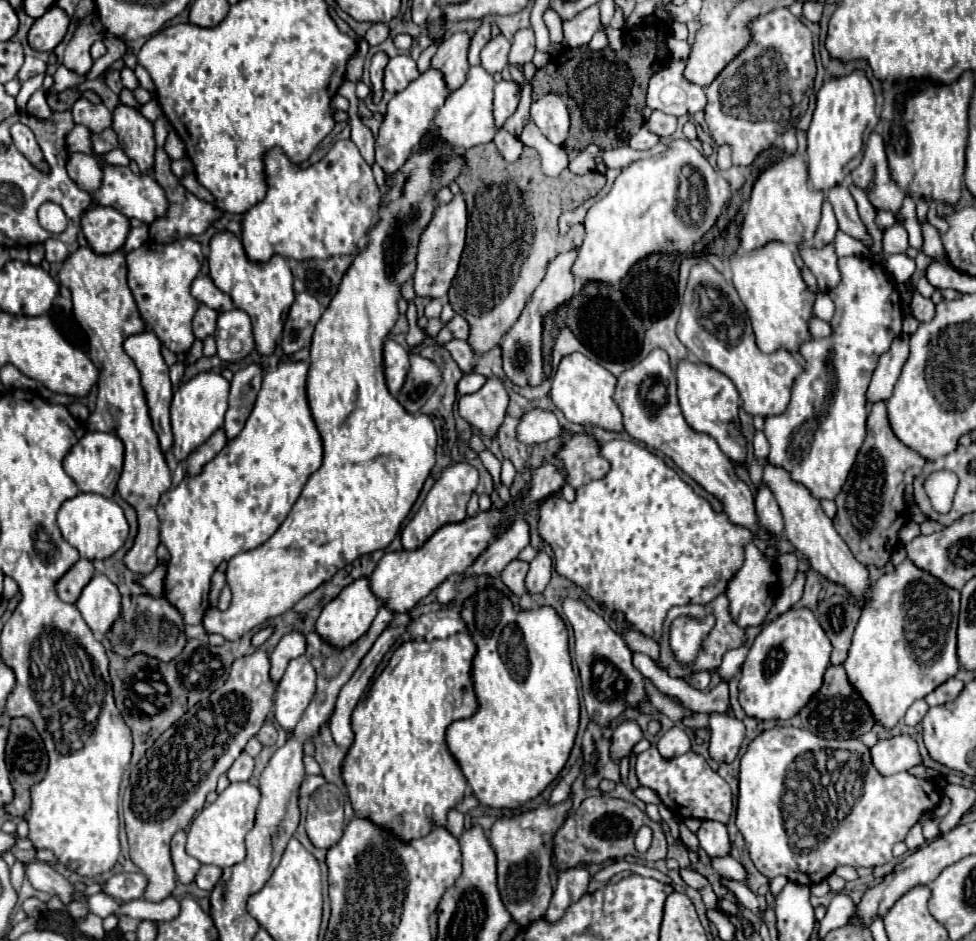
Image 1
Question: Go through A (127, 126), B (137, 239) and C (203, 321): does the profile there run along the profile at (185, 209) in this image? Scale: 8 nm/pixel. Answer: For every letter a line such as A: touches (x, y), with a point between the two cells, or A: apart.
A: touches (154, 147)
B: touches (148, 232)
C: apart

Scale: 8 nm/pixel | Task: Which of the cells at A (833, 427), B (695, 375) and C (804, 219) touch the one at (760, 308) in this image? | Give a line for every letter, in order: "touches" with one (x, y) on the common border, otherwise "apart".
A: touches (801, 344)
B: apart
C: touches (765, 244)

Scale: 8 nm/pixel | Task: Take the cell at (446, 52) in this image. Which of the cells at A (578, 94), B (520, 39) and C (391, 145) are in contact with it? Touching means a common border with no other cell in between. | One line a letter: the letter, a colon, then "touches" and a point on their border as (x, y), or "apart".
A: apart
B: apart
C: touches (442, 76)

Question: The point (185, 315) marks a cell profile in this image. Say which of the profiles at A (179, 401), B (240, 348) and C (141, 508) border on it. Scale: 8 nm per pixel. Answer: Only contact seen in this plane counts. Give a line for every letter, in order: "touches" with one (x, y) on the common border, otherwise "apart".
A: apart
B: apart
C: touches (132, 293)

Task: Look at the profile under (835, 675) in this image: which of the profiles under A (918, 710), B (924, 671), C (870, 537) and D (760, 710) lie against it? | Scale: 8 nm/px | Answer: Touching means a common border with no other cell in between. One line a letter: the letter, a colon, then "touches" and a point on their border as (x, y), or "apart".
A: apart
B: touches (859, 695)
C: apart
D: touches (816, 691)

